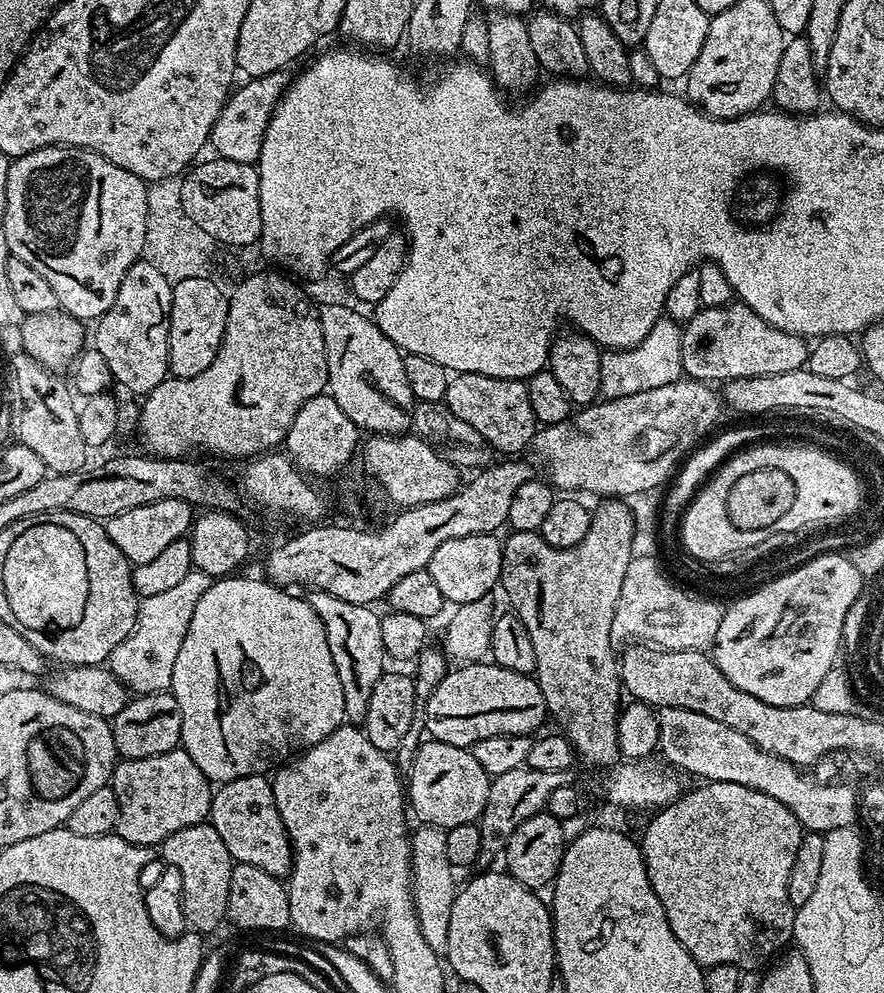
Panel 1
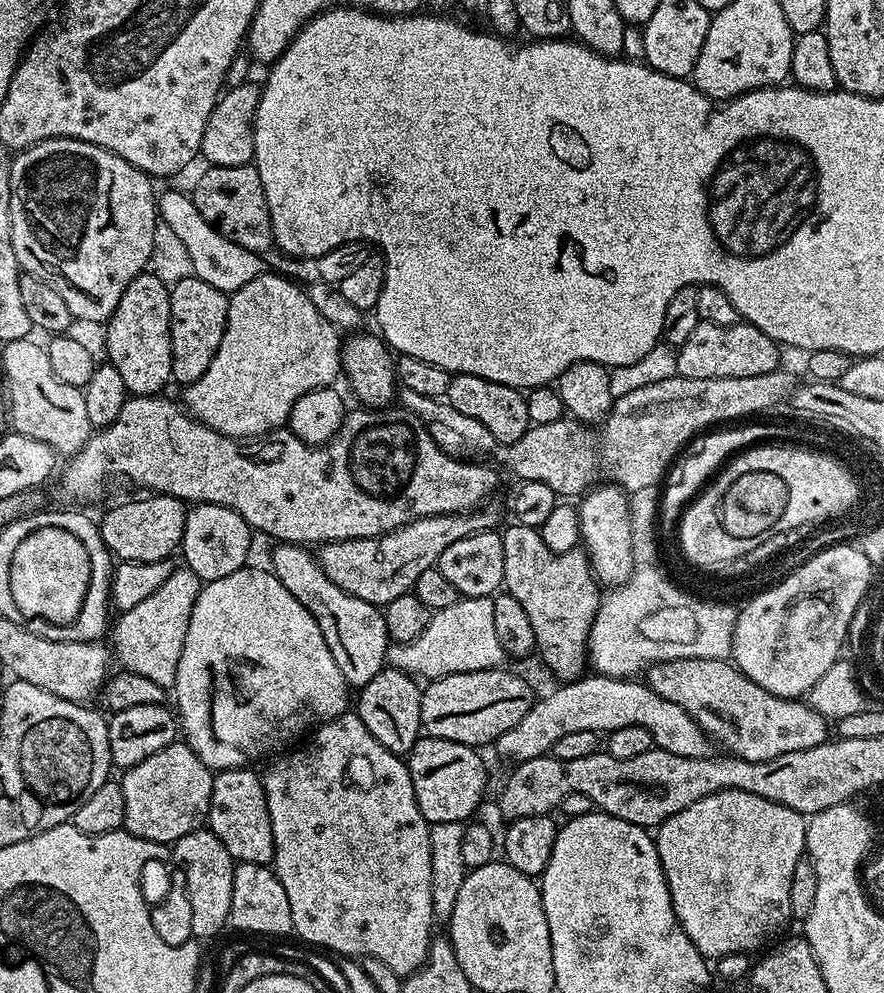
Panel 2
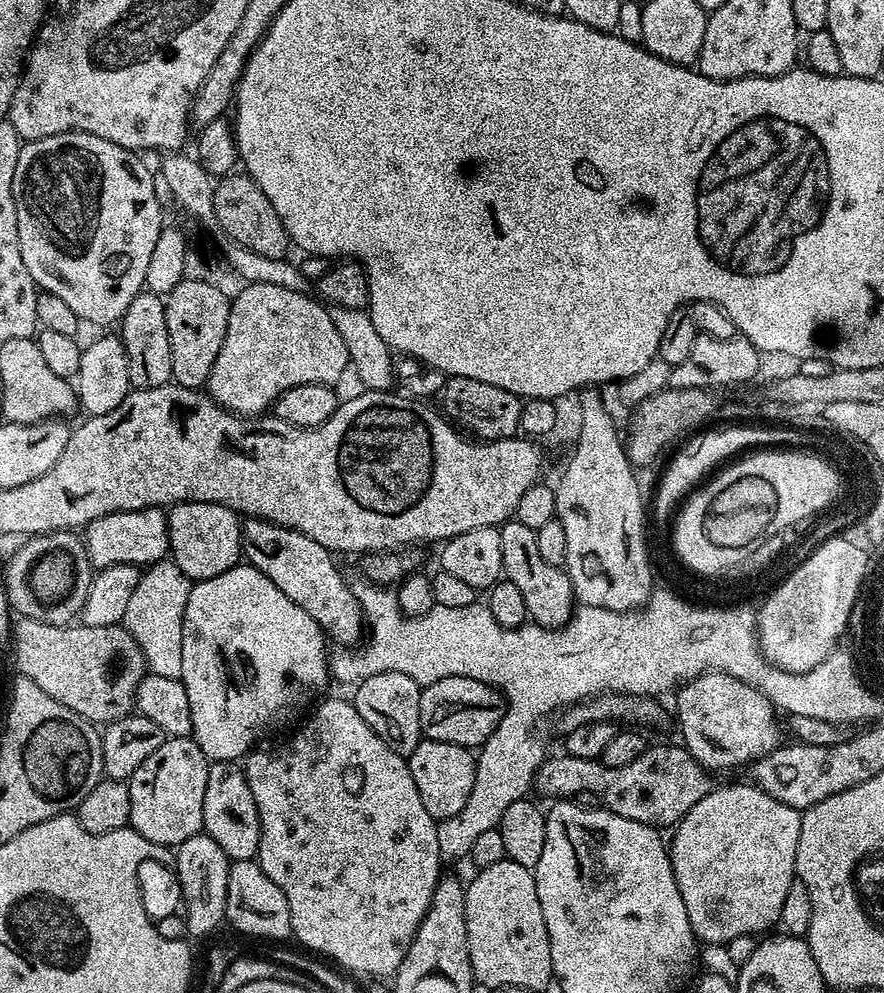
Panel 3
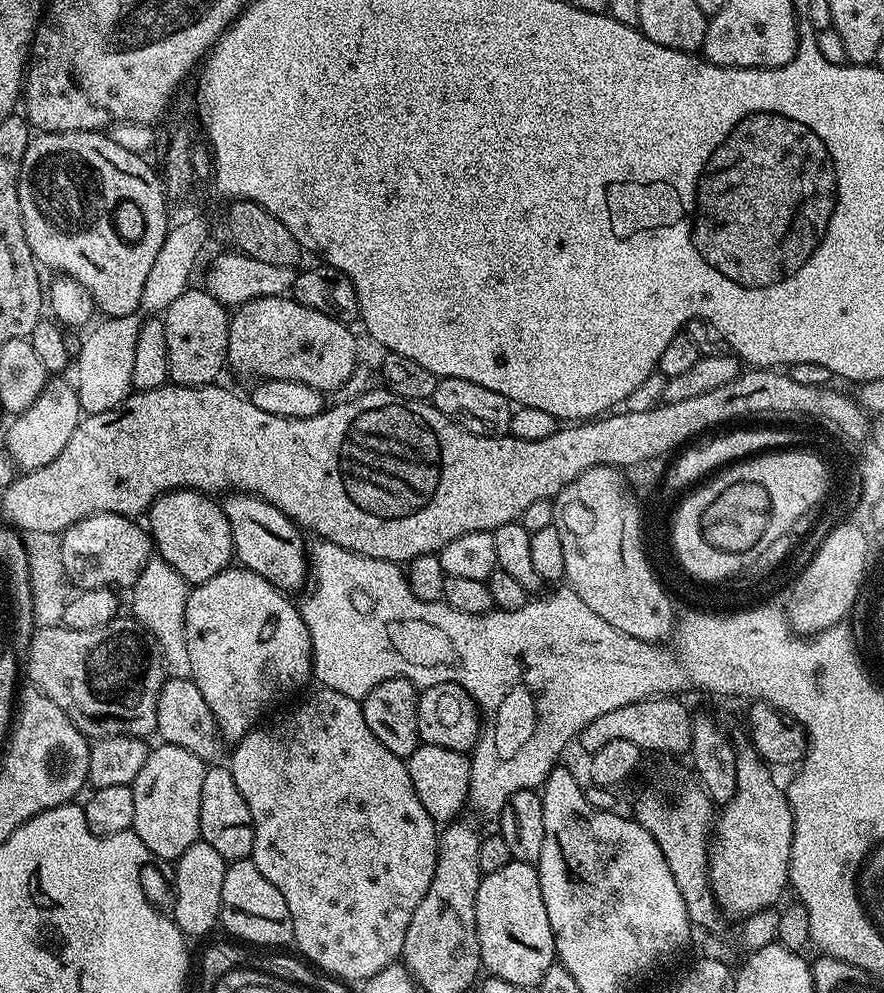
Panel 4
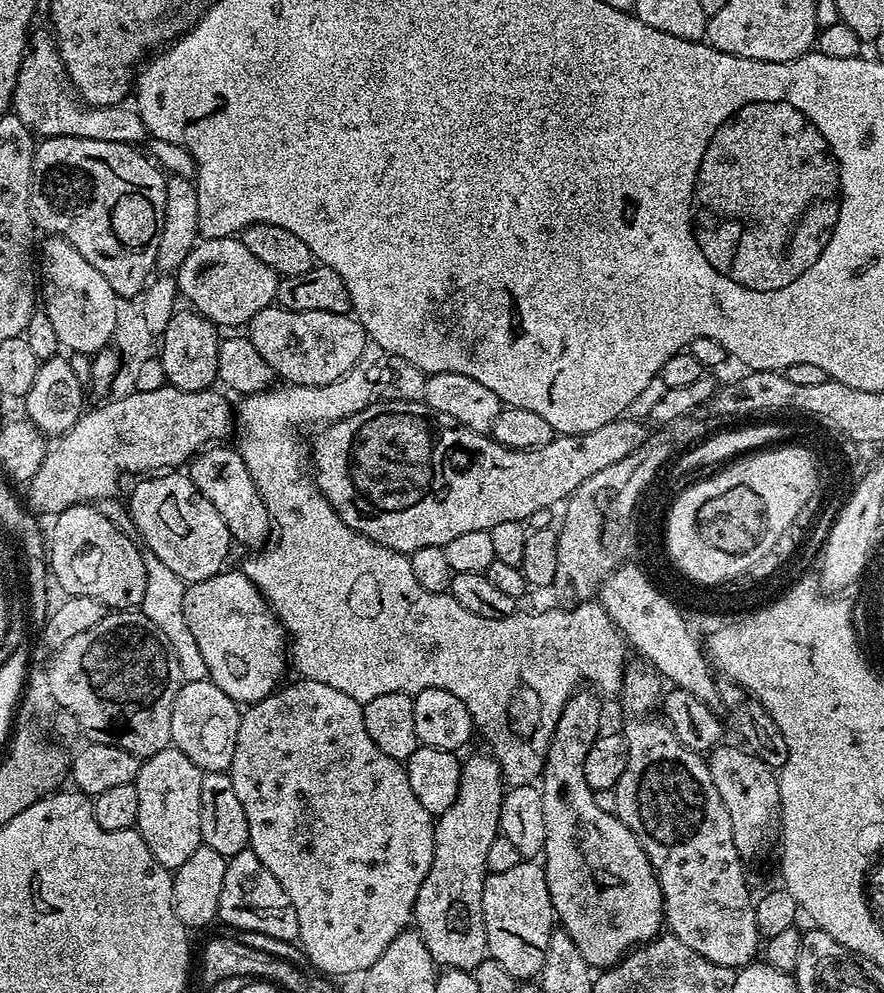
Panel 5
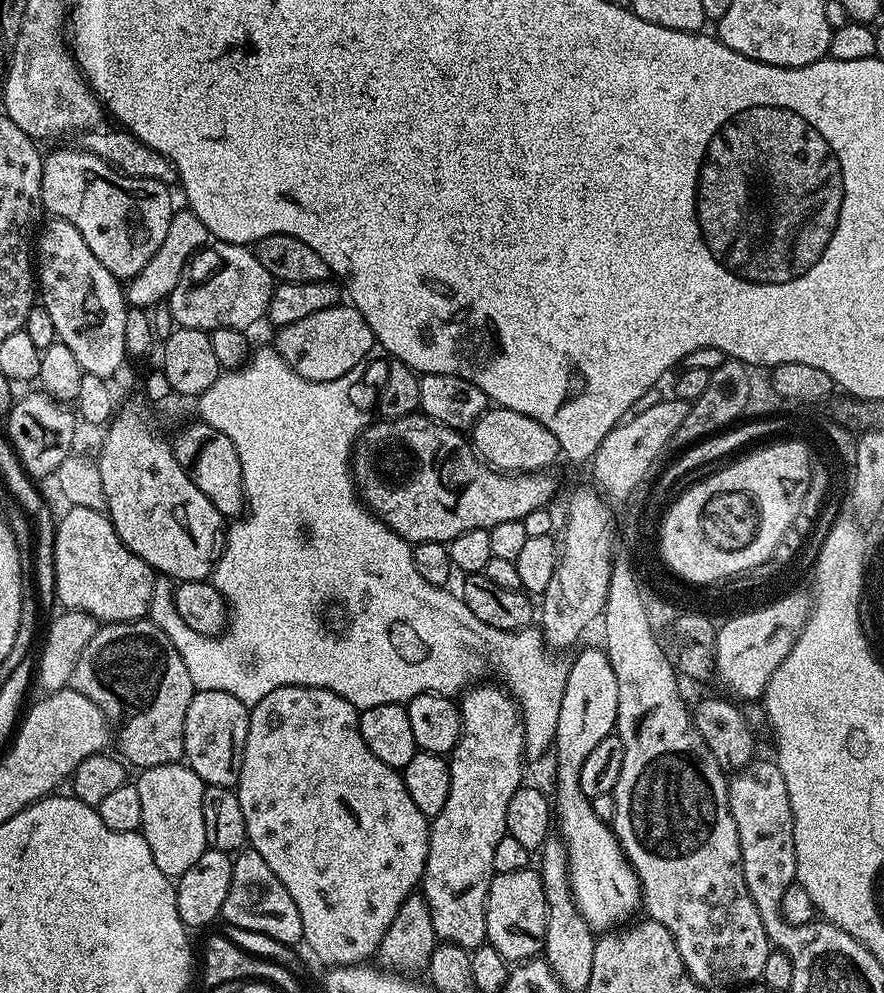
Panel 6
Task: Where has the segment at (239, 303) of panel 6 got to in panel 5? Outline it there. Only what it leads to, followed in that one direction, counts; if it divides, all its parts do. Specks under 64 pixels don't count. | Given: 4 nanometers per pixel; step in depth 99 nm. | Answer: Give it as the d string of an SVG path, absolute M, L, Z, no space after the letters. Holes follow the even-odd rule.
M238 238L201 239L176 272L179 293L201 316L217 327L247 325L258 310L271 307L280 277L266 262L258 262Z

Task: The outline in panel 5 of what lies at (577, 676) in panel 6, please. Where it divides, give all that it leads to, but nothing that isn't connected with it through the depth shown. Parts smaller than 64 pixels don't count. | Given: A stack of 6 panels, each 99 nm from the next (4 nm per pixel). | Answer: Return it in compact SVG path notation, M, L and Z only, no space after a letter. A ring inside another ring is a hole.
M584 691L569 698L558 718L538 784L542 814L546 814L542 867L559 927L570 934L589 968L603 970L619 964L641 944L655 940L666 919L660 882L638 838L618 817L601 810L594 803L592 788L586 786L586 754L602 728L601 697L595 691Z

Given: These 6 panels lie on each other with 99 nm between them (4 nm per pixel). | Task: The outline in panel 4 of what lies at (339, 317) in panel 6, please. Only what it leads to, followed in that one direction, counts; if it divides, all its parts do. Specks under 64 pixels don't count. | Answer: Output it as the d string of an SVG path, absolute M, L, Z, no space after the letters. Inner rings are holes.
M287 295L258 297L256 300L246 301L231 313L228 325L228 359L234 365L245 368L248 372L257 372L257 377L270 380L300 380L303 384L309 384L319 388L321 392L331 393L331 388L343 389L348 381L352 379L353 372L357 371L356 364L356 336L351 332L349 325L343 320L335 320L318 310L310 310L310 306L302 306L297 300L289 298Z

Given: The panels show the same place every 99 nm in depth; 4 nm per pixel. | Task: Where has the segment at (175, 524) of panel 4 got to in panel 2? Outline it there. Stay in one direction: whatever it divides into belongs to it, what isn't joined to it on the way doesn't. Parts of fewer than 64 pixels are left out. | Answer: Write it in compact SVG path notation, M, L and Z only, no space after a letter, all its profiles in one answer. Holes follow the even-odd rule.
M197 504L188 508L182 541L183 563L202 582L226 578L249 563L253 529L234 510L217 504Z

